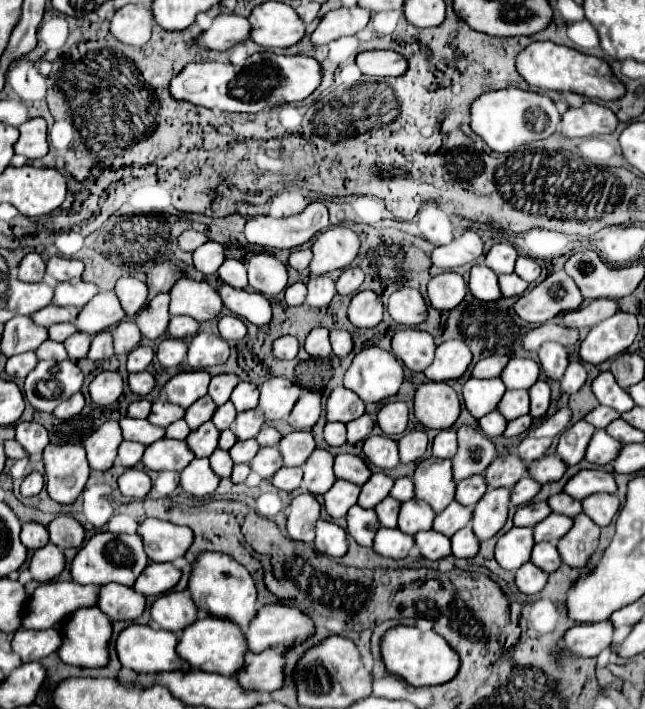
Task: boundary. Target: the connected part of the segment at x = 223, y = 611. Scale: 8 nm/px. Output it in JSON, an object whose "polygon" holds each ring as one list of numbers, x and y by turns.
{"polygon":[[200,552,194,560,194,568,188,578,188,590,196,608,204,616,216,616,232,620,240,628,248,626,252,614,256,614,256,586,250,572,232,556,222,552]]}

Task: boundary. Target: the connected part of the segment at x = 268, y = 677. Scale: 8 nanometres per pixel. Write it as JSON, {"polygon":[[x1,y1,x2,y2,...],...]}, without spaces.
{"polygon":[[278,650,264,652,246,652,244,666,234,674,238,684,244,690,274,692,282,686,282,666,284,660]]}

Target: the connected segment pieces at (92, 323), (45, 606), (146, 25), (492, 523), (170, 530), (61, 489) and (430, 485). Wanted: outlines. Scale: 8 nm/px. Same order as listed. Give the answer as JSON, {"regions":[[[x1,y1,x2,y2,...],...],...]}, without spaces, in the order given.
{"regions":[[[100,290,78,314,74,320,74,326,80,332,86,332,90,336,106,330,108,326,118,324,124,318,124,310,120,308,118,298,112,290]],[[46,582,38,586,28,600,22,630,46,630,62,624,76,608,94,606,98,596,96,586,76,582]],[[124,6,110,20,110,34,128,46,144,46,152,32,152,14,144,6]],[[508,488,488,490,472,512,472,530,478,540,490,540,508,518]],[[146,518,138,526,138,534,144,542,144,550,154,562,172,562,184,556,192,544,192,530,188,526,178,526,158,518]],[[48,444,42,458,50,498,62,504,72,504,82,494,90,476,84,448,78,444]],[[428,458,422,460,412,476,414,480,414,496,430,504,430,508,438,514,454,500,454,480,452,480,452,464,450,460]]]}

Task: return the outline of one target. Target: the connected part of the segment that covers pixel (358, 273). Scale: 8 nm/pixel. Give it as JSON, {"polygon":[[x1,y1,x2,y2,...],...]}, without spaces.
{"polygon":[[350,266,340,272,336,280,336,290,338,294,356,294,362,282,364,282,364,272,358,266]]}

